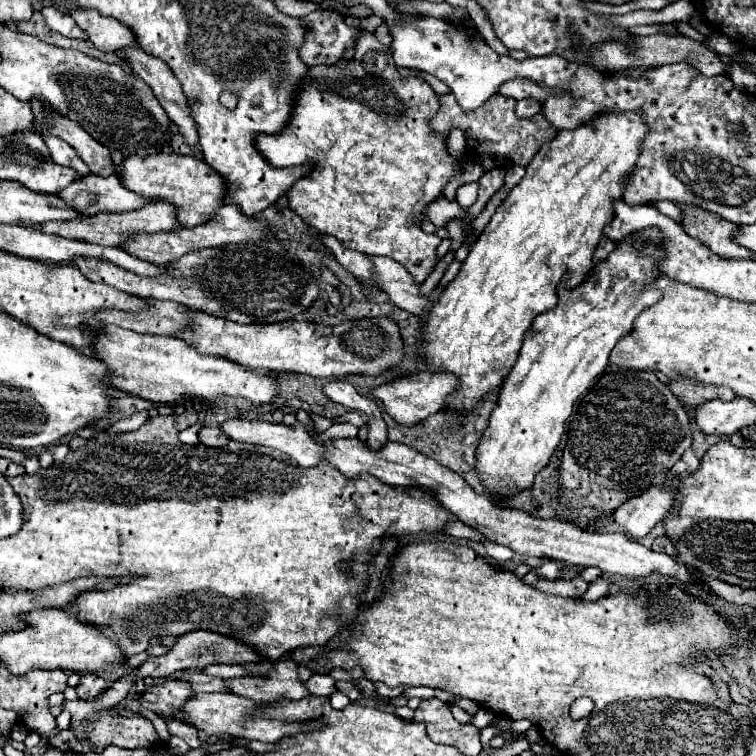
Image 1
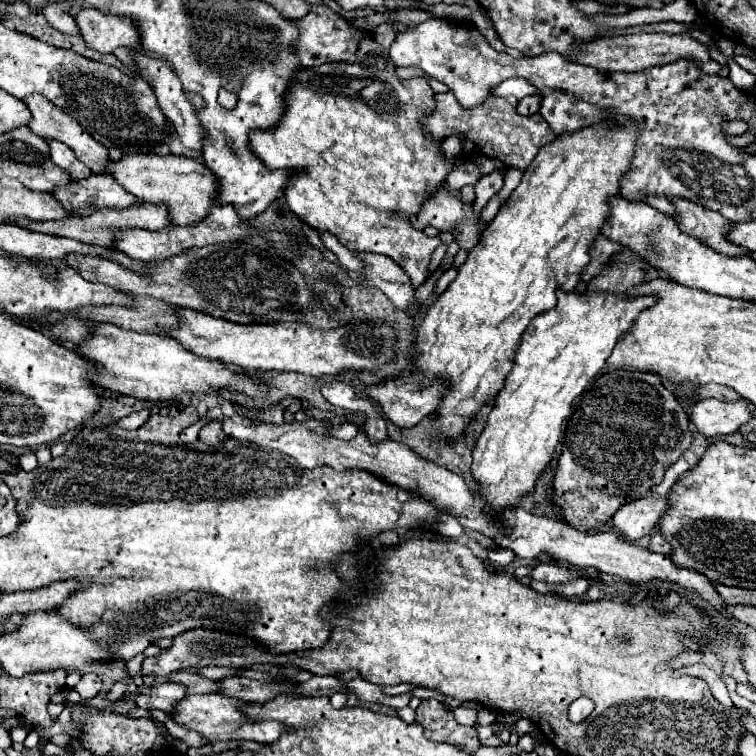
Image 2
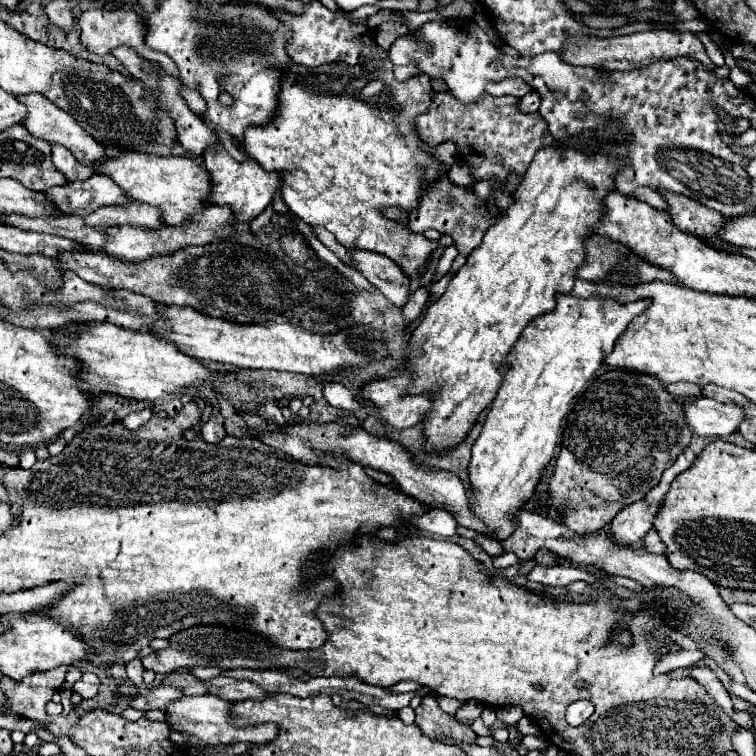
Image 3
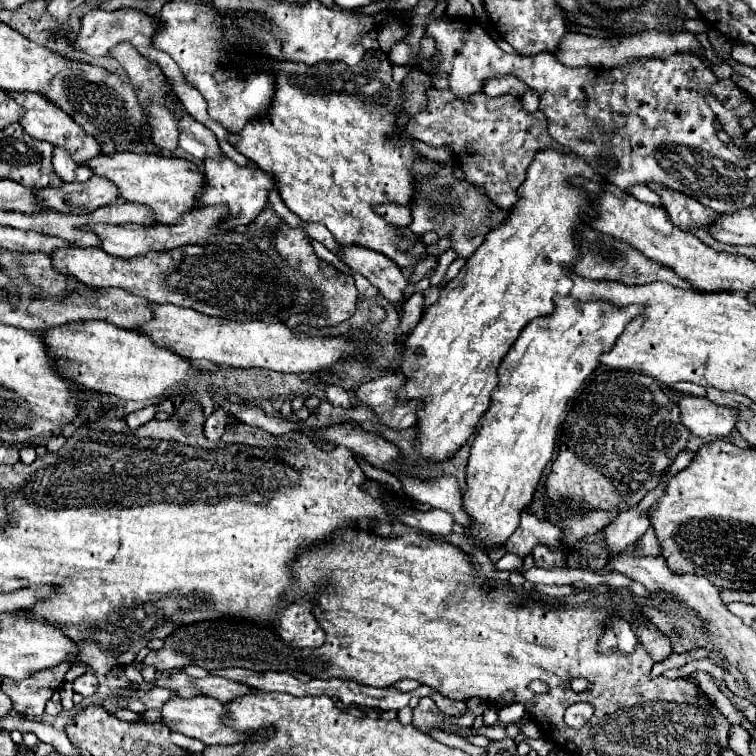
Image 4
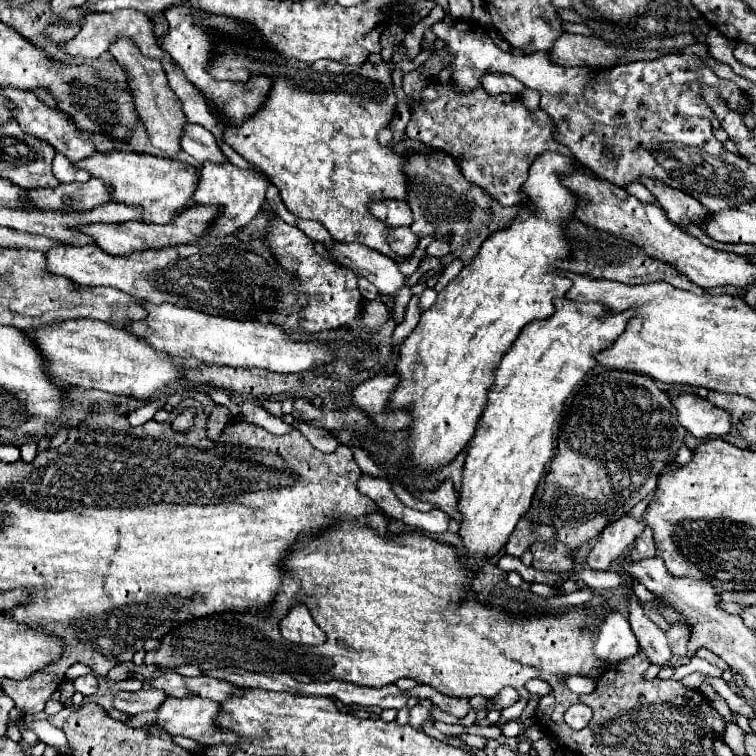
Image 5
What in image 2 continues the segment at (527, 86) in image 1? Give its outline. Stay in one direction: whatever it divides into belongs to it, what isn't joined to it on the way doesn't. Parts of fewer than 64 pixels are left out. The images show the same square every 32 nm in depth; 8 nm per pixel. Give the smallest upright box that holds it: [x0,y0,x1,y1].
[492,78,540,100]

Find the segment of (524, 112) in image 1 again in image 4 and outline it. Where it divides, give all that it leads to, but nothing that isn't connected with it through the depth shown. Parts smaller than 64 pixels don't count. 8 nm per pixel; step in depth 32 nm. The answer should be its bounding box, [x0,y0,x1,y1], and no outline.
[521,89,540,112]

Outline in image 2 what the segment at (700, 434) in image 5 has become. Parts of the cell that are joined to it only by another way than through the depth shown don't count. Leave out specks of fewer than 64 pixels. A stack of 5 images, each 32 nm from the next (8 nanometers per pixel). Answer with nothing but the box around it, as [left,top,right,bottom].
[686,400,752,438]

